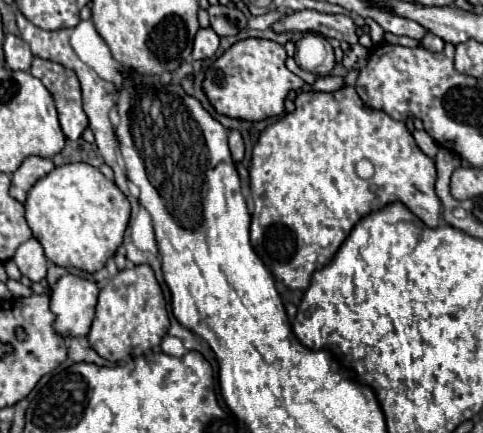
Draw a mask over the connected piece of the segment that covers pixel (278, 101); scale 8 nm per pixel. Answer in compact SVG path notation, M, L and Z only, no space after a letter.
M237 41L217 61L211 63L203 81L203 91L219 115L243 121L263 121L267 117L277 117L283 113L283 103L289 91L299 91L299 87L303 85L303 81L285 67L285 59L287 53L283 45L275 41Z

